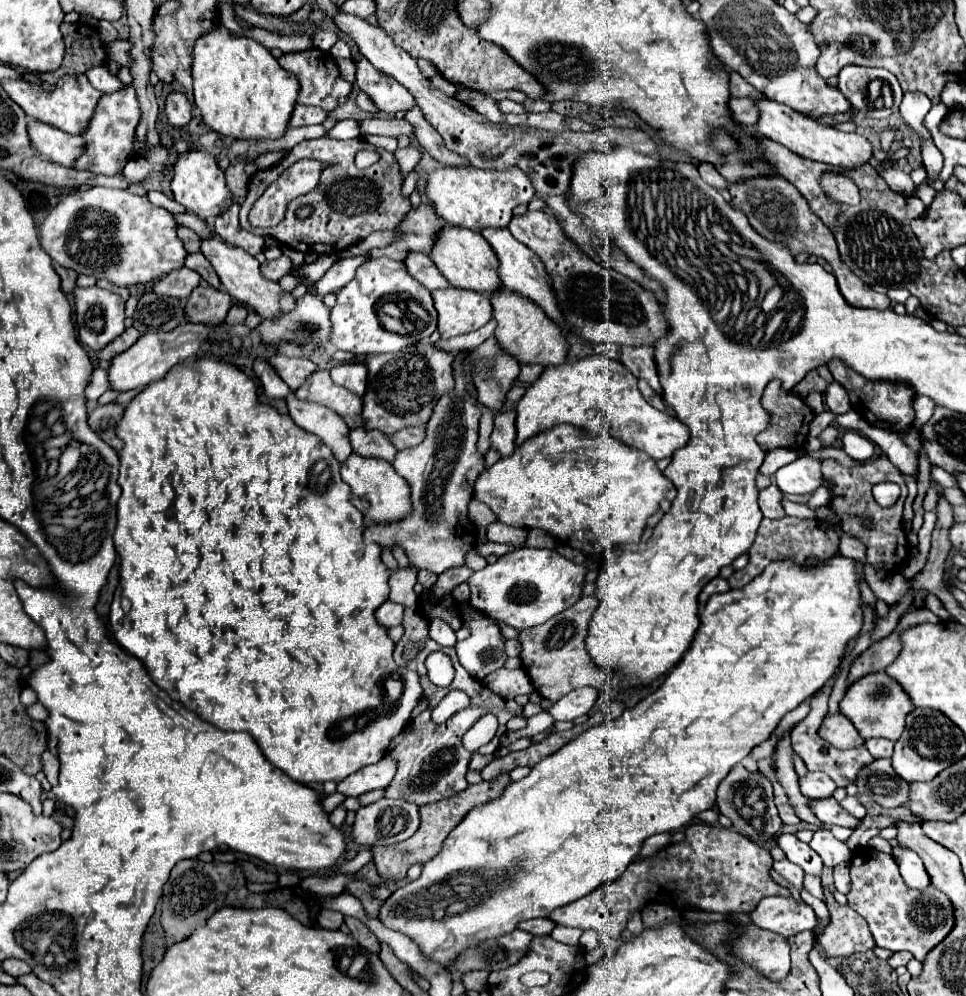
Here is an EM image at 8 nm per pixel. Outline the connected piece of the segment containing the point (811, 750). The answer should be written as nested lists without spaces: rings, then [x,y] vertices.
[[[840,666],[836,668],[834,676],[824,684],[824,688],[820,688],[820,690],[810,698],[810,712],[802,722],[798,722],[798,724],[794,726],[794,730],[790,732],[790,738],[792,738],[792,748],[794,748],[794,752],[804,760],[804,764],[806,764],[808,770],[826,772],[838,786],[844,788],[848,780],[850,780],[850,782],[856,780],[856,774],[858,774],[860,766],[866,766],[866,764],[872,762],[874,758],[868,754],[866,746],[852,748],[852,750],[836,750],[836,748],[832,748],[828,742],[824,742],[824,740],[820,738],[820,734],[816,732],[828,712],[828,698],[830,698],[830,692],[832,692],[832,688],[834,688],[834,684],[836,684],[836,680],[838,680],[838,674],[840,674]]]

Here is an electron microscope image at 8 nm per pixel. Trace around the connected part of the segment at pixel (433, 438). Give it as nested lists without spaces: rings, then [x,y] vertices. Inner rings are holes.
[[[458,368],[454,390],[436,404],[436,410],[426,424],[426,440],[420,446],[398,452],[392,462],[396,472],[400,472],[412,488],[412,518],[406,518],[400,526],[388,526],[388,530],[368,526],[364,534],[366,542],[376,542],[380,546],[392,542],[392,548],[402,546],[416,568],[434,574],[462,566],[466,550],[477,542],[476,527],[468,518],[468,502],[474,494],[474,480],[484,470],[484,456],[476,450],[480,412],[464,388],[462,368]]]

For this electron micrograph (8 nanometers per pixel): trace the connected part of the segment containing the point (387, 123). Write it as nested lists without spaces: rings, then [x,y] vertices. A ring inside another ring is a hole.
[[[364,118],[364,120],[356,120],[358,122],[358,130],[360,136],[368,136],[368,134],[378,134],[378,136],[400,136],[406,134],[410,136],[414,132],[414,128],[406,122],[406,120],[386,120],[386,118]]]

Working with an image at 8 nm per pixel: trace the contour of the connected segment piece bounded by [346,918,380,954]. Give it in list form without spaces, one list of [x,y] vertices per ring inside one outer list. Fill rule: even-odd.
[[[346,918],[346,926],[350,928],[352,936],[356,938],[356,942],[358,942],[362,948],[366,948],[366,950],[372,952],[372,954],[380,954],[380,942],[376,940],[376,936],[372,936],[372,932],[370,932],[364,924],[356,922],[354,918]]]

